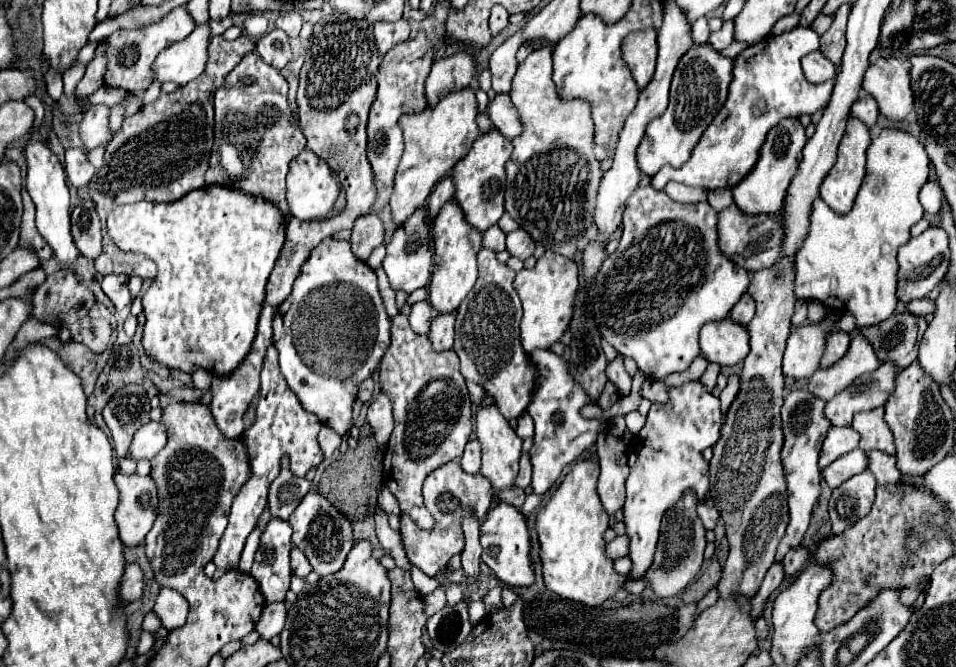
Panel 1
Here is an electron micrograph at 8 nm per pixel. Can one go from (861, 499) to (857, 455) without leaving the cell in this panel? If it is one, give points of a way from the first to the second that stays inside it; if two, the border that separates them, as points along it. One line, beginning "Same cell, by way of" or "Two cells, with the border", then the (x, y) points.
Two cells, with the border (833, 489), (838, 488), (840, 484), (846, 483), (846, 480), (850, 480), (850, 478), (857, 476), (858, 474), (860, 474), (860, 472), (867, 471)

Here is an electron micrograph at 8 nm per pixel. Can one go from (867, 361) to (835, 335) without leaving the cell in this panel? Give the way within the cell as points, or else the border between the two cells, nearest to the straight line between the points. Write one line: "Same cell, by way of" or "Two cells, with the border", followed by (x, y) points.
Two cells, with the border (819, 367), (829, 368), (832, 364), (837, 364), (838, 360), (841, 360), (842, 356), (846, 355), (850, 347), (851, 334)

